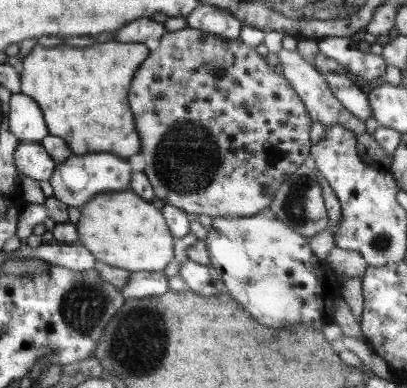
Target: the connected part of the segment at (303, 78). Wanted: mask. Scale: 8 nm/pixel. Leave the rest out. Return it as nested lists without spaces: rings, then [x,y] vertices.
[[[281,48],[277,54],[283,69],[282,75],[285,75],[286,79],[289,79],[289,82],[296,88],[297,94],[304,101],[312,119],[326,126],[326,129],[329,129],[332,125],[342,125],[343,129],[352,131],[356,136],[366,133],[365,123],[352,116],[342,106],[340,100],[334,97],[334,94],[330,91],[326,77],[316,70],[312,64],[309,64],[297,50],[288,51]]]

